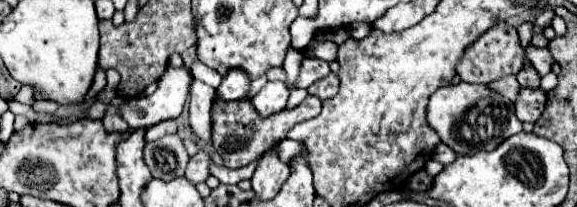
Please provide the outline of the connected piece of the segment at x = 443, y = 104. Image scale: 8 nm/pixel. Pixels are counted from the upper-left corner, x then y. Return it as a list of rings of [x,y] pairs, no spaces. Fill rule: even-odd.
[[[458,83],[440,87],[426,105],[428,127],[432,127],[440,141],[456,155],[474,155],[476,151],[494,151],[504,139],[522,131],[522,123],[514,113],[514,103],[490,91],[486,85]]]

